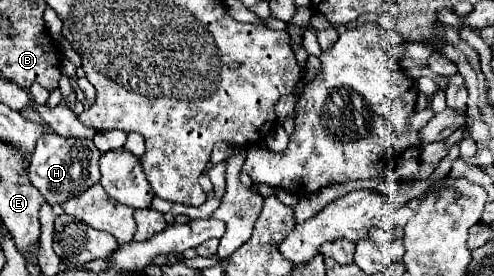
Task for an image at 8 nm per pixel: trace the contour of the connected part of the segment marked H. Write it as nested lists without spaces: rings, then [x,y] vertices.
[[[47,132],[41,142],[37,142],[37,150],[29,160],[29,178],[31,184],[45,196],[49,204],[63,204],[65,200],[81,194],[99,182],[99,156],[101,152],[95,148],[93,140],[85,138],[63,138],[55,132]]]

